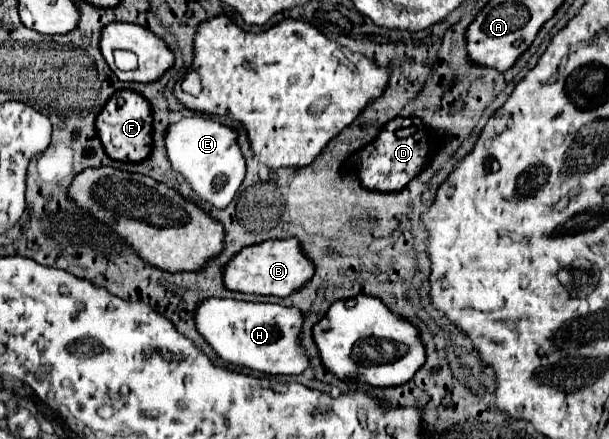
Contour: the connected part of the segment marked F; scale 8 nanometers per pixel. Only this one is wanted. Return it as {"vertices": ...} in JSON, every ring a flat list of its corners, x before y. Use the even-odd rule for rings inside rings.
{"vertices":[[126,89,116,93,116,97,110,97,104,111,96,119,96,131,108,157,116,161,126,161,126,163,128,161,142,163,152,153,152,121,154,119,152,119,150,103,140,93]]}

